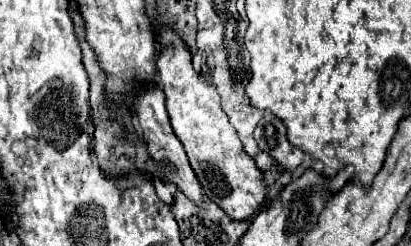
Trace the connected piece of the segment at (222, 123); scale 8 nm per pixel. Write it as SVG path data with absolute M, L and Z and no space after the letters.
M165 26L159 30L159 42L161 50L157 52L157 70L159 82L163 84L161 88L167 98L171 126L185 146L187 158L203 186L203 192L207 194L207 198L217 202L231 218L249 220L259 210L259 206L265 204L267 194L263 176L255 166L255 160L243 150L237 130L227 120L213 80L193 68L187 42L177 36L173 26Z

